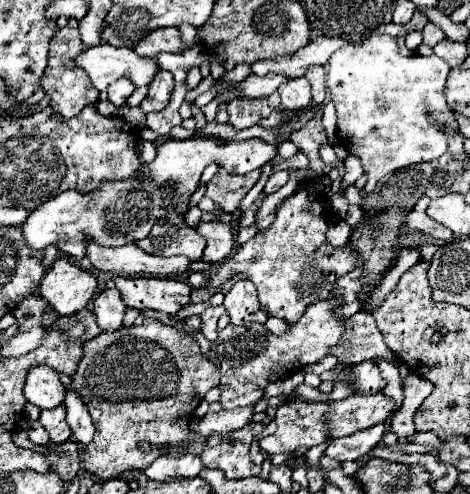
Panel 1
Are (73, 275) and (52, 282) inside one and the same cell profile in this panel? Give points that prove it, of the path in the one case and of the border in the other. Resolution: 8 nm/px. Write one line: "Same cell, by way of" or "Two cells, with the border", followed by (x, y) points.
Same cell, by way of (62, 283)

